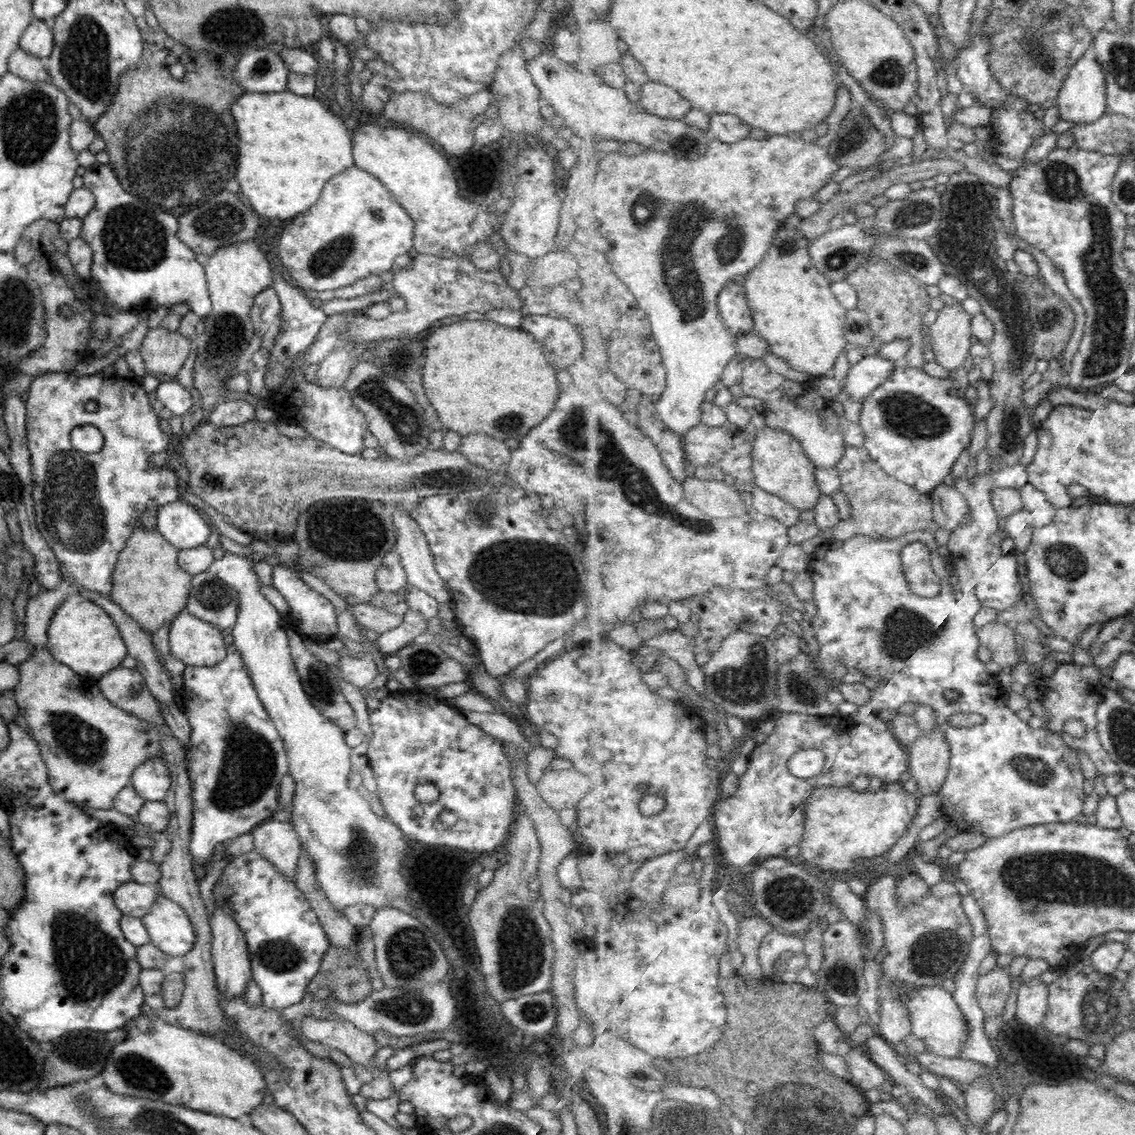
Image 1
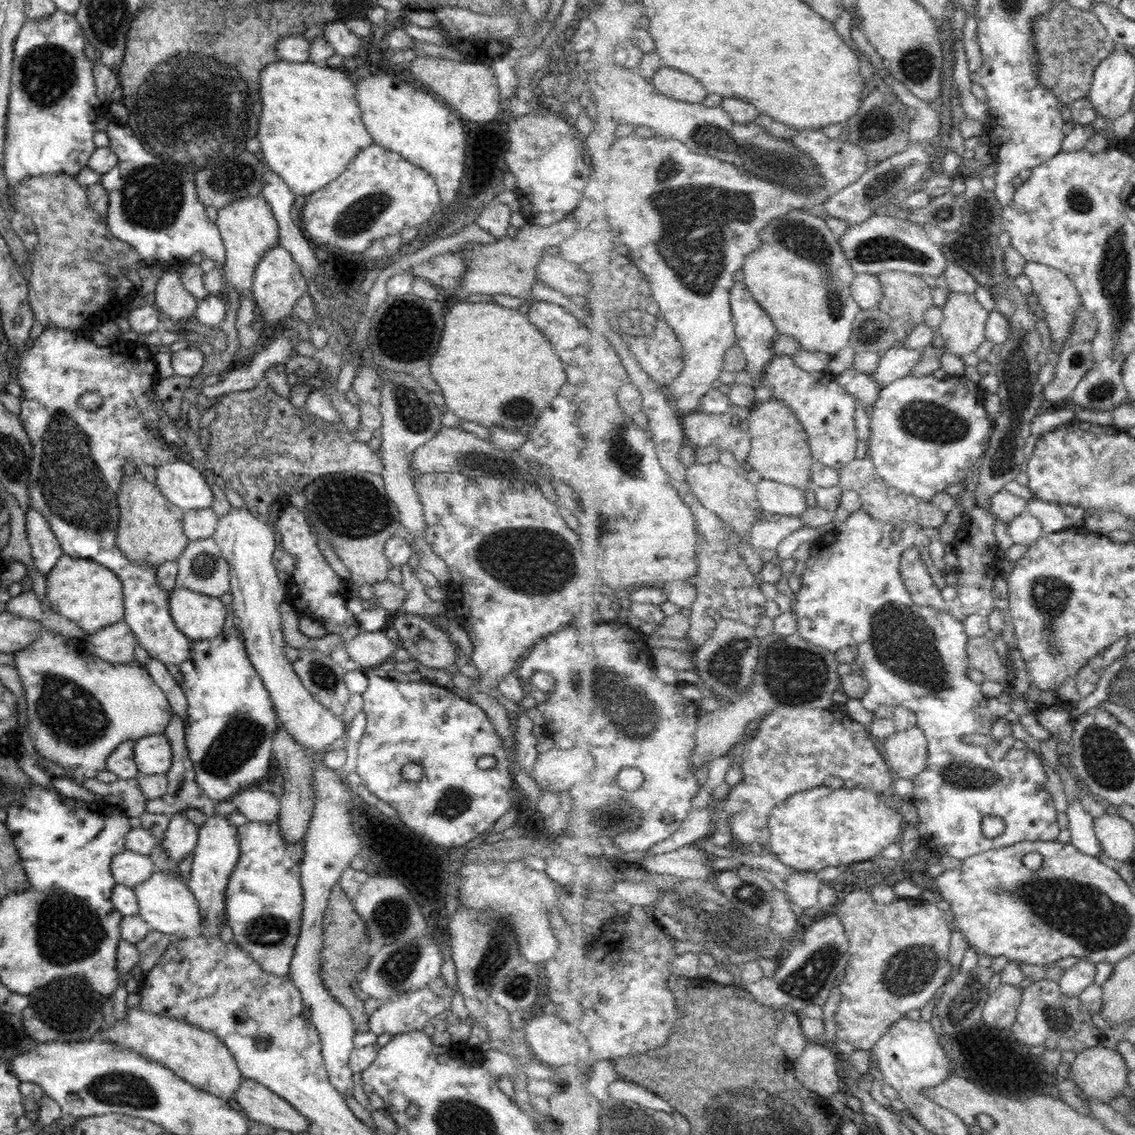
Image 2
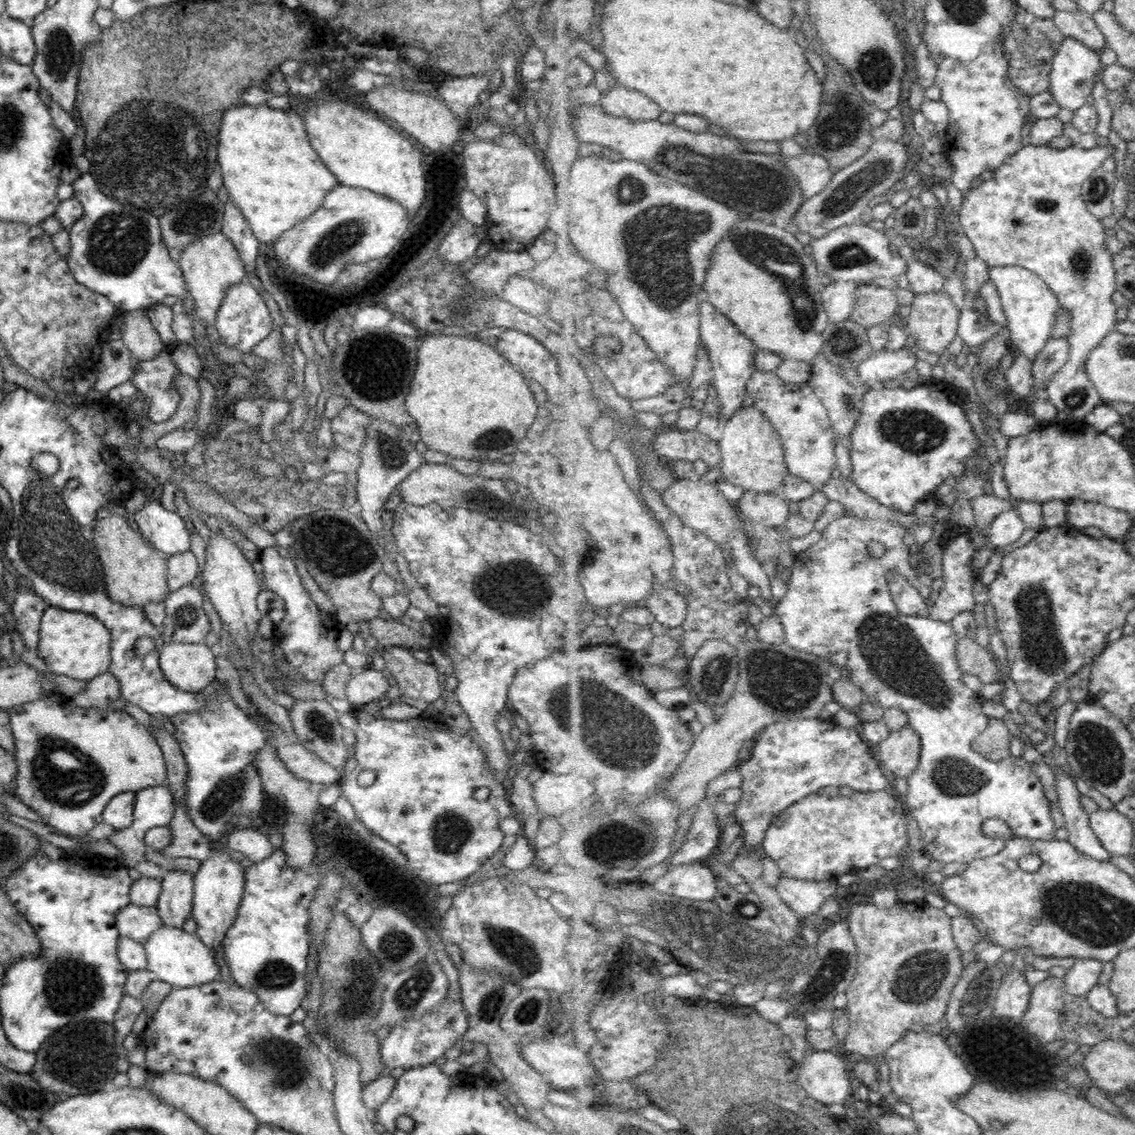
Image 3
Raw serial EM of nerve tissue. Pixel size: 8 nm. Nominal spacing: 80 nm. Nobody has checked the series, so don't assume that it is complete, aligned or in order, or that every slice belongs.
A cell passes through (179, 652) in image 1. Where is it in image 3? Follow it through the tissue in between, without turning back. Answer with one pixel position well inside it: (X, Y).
(190, 667)

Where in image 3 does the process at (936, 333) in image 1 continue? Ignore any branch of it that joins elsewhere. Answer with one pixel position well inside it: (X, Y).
(933, 323)

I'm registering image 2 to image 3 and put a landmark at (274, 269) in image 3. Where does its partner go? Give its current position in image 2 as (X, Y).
(309, 227)

